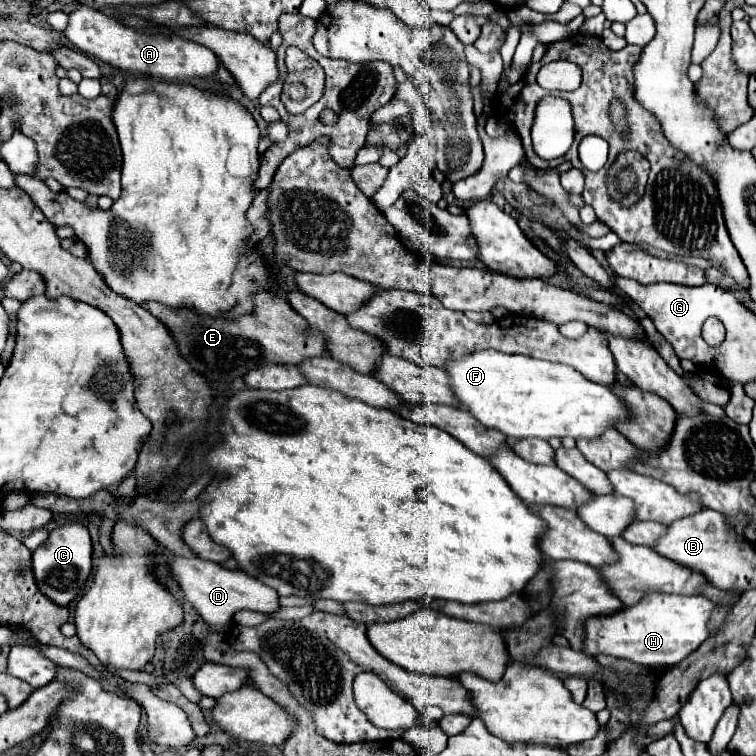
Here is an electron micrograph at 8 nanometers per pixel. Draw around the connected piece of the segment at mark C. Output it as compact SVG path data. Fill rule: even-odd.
M70 523L56 527L50 537L32 553L32 571L38 589L56 605L68 605L82 591L92 571L92 539L84 525Z

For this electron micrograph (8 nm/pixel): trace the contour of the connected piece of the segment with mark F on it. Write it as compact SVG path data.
M474 351L458 359L448 359L444 371L450 379L450 389L458 403L484 427L496 429L512 439L524 437L598 437L606 427L614 425L618 417L624 417L624 405L614 397L614 393L598 383L588 381L576 369L560 363L548 363L532 359L526 355L506 355L502 351Z

